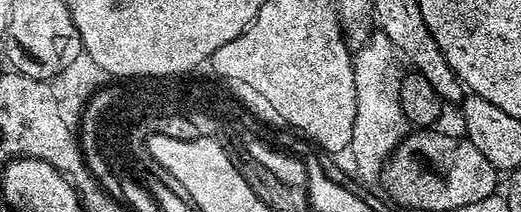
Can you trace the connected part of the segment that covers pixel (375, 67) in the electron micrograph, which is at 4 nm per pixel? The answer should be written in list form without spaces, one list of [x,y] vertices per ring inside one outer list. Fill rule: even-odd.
[[[378,30],[372,32],[369,42],[354,53],[353,82],[357,86],[357,118],[353,118],[353,138],[349,156],[355,159],[355,168],[363,180],[378,181],[381,169],[388,156],[409,131],[405,114],[399,105],[399,97],[393,86],[387,82],[391,74],[391,56],[393,49],[389,38]]]

